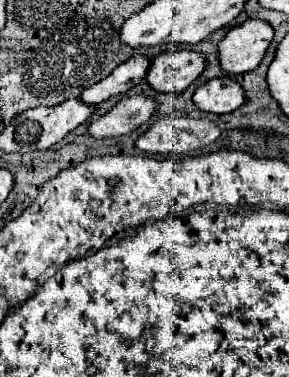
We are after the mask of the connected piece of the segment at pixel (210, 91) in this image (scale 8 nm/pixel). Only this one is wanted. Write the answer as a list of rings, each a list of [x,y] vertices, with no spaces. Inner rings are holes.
[[[231,77],[211,79],[205,85],[201,85],[193,95],[193,103],[199,111],[215,113],[215,115],[223,115],[239,109],[243,101],[245,101],[243,89]]]

